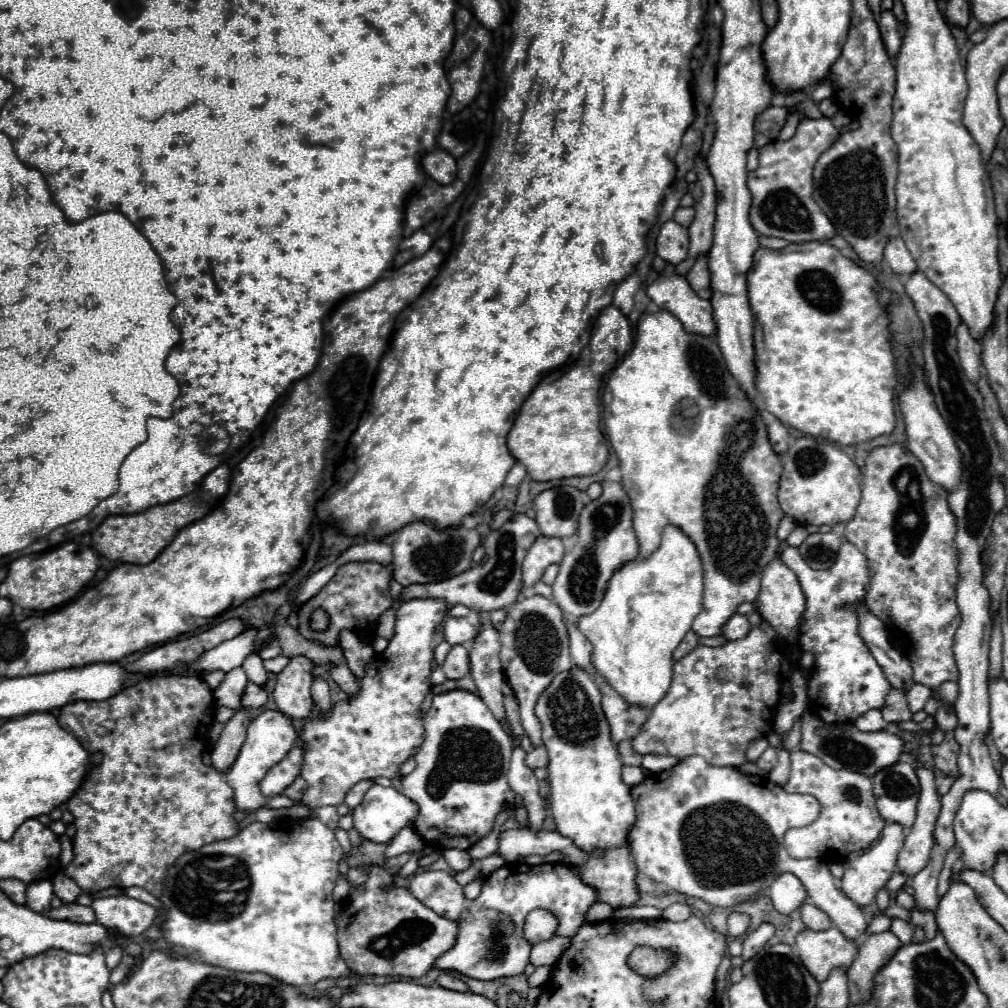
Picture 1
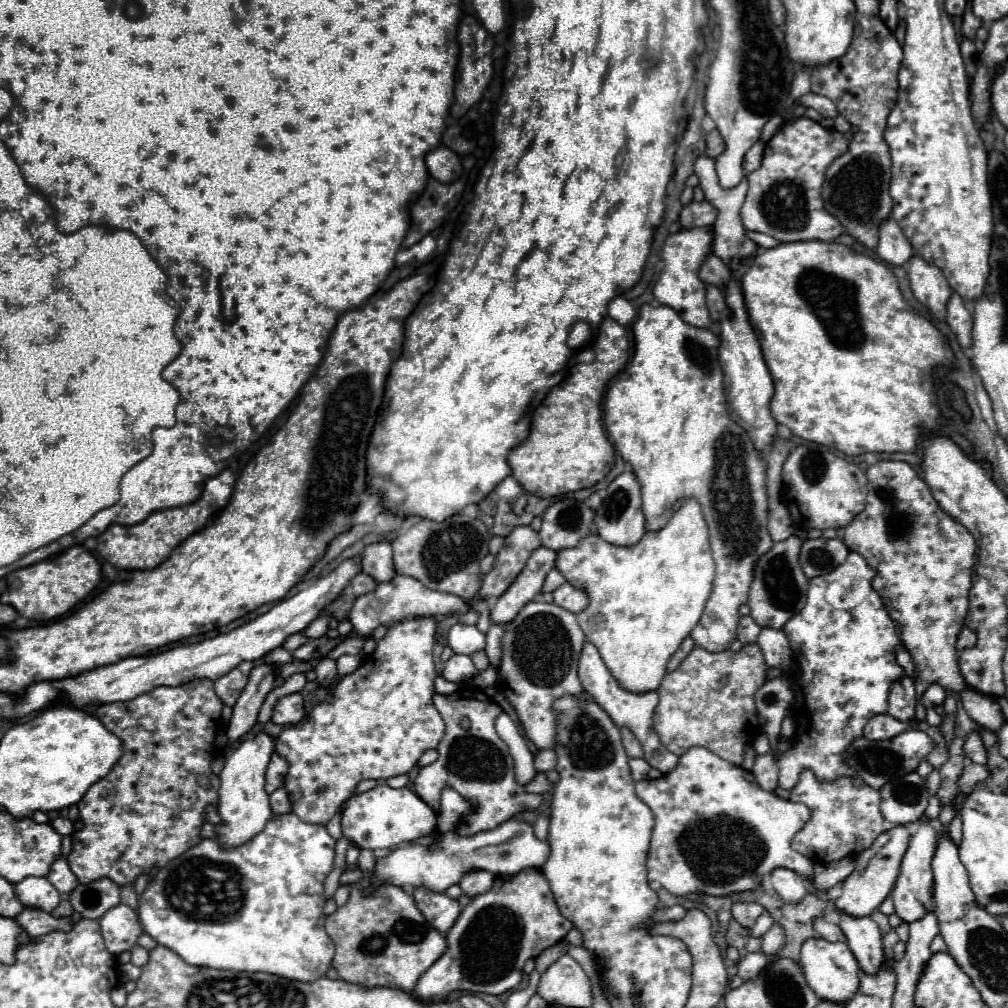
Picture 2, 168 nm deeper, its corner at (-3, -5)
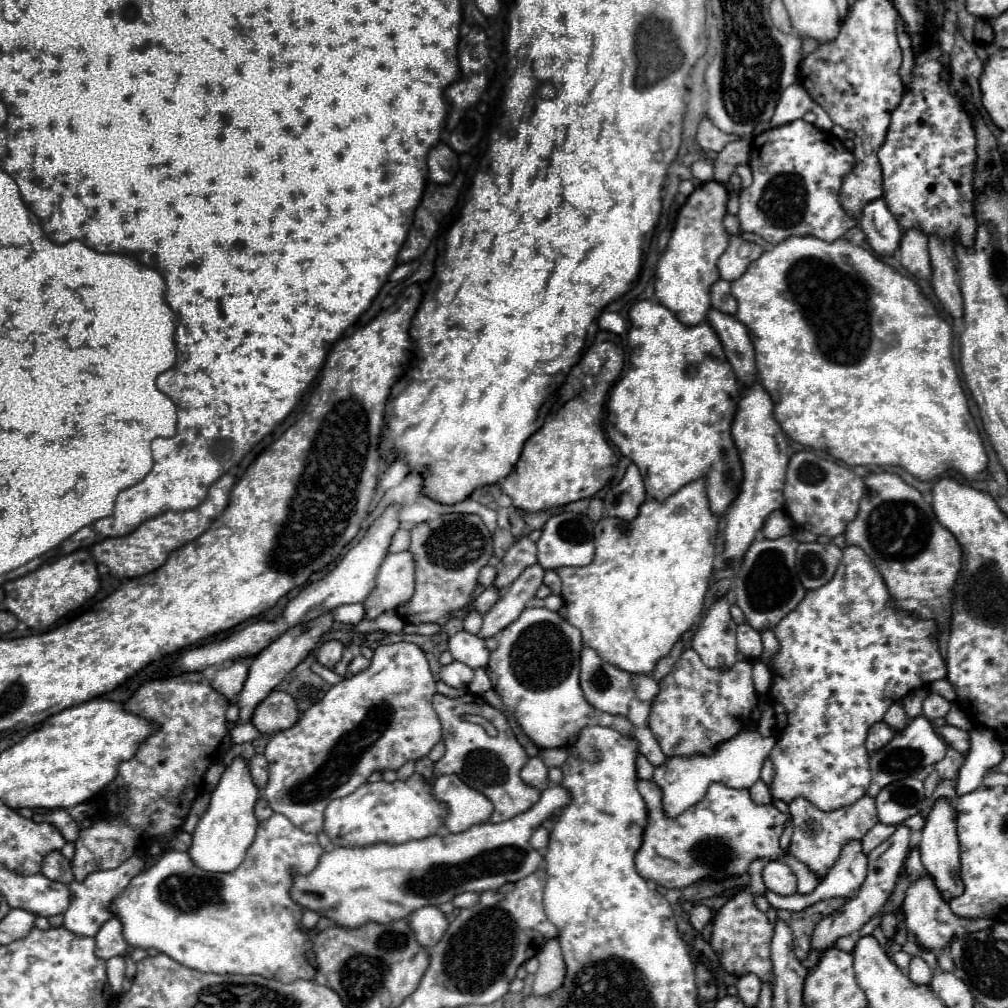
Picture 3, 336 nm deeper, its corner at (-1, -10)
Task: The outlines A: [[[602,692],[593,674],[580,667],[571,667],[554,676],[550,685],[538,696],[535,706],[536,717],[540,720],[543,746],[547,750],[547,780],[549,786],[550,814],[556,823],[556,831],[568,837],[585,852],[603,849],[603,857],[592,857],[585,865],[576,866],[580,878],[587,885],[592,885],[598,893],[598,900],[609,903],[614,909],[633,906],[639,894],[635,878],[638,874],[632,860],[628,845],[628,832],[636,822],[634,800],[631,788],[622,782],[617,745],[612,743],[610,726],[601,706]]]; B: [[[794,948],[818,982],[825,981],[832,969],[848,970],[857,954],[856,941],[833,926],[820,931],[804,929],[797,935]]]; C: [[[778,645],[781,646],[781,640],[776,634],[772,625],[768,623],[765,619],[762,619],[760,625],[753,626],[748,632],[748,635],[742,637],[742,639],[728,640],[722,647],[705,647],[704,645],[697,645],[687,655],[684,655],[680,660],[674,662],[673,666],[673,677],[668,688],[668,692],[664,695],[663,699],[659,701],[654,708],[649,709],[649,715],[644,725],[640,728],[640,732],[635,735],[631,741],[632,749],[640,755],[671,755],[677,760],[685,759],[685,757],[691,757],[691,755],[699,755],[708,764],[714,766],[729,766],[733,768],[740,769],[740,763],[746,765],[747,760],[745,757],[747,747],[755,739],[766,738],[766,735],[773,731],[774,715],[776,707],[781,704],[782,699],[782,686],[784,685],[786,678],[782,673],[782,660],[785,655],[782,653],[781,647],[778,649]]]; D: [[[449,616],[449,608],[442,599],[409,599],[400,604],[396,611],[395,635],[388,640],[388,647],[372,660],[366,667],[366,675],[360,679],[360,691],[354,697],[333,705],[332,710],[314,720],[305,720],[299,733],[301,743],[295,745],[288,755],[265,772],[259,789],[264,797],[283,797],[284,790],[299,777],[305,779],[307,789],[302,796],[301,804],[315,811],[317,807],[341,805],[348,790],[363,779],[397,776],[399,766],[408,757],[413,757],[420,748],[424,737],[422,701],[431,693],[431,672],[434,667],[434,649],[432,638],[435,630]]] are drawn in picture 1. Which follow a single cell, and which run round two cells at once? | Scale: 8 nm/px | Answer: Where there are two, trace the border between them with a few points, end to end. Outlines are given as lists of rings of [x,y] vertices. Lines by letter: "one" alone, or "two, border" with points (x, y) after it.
A: one
B: one
C: one
D: two, border (301, 742), (303, 760), (300, 765), (299, 775)

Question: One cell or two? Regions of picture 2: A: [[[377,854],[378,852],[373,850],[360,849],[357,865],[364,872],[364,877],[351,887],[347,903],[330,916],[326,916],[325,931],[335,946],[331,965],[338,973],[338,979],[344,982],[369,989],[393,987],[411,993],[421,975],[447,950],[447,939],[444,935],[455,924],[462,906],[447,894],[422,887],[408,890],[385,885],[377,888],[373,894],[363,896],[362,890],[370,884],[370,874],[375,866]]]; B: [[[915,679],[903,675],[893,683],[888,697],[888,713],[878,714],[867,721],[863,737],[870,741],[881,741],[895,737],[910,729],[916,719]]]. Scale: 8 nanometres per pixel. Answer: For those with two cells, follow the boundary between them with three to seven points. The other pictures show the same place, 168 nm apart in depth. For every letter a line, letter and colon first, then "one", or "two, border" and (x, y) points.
A: two, border (411, 890), (412, 900), (418, 911), (430, 925), (443, 935)
B: two, border (888, 713), (900, 720), (908, 720), (913, 716), (915, 717)

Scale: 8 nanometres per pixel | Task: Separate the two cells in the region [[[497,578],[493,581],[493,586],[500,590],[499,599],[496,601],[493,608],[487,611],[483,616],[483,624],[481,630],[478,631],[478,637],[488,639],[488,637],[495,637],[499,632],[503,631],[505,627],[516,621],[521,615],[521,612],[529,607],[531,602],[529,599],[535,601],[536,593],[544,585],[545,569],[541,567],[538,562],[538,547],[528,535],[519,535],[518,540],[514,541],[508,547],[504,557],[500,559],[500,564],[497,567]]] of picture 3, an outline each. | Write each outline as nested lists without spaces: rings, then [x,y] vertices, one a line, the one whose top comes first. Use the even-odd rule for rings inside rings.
[[[521,534],[500,559],[497,578],[492,587],[500,591],[508,589],[523,570],[534,563],[538,563],[538,547],[528,535]]]
[[[539,562],[534,563],[524,569],[508,589],[502,590],[493,608],[482,615],[483,624],[478,631],[478,637],[486,640],[488,637],[495,637],[516,621],[521,612],[529,607],[531,602],[527,603],[527,601],[529,599],[535,601],[539,587],[544,585],[545,571]]]

